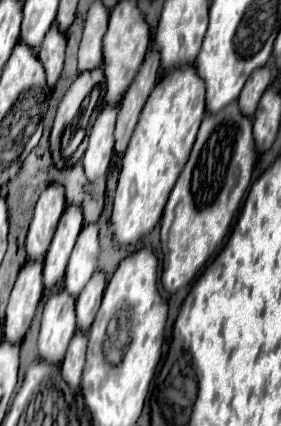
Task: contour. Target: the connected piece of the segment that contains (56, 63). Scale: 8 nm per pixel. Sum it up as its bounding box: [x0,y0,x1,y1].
[39,26,65,88]

